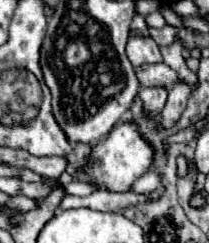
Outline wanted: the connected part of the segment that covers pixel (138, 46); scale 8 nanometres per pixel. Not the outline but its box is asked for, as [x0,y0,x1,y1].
[127,36,163,66]

